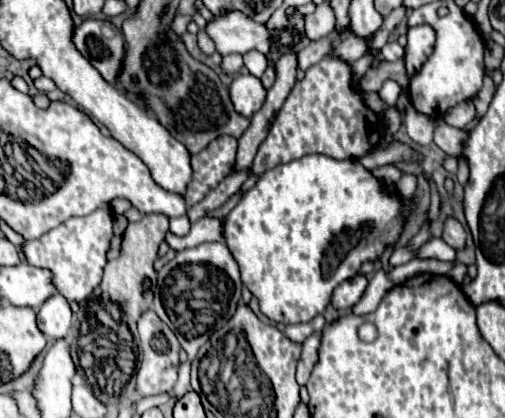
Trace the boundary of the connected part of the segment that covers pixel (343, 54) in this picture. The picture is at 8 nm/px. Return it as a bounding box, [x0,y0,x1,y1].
[336,36,370,62]

